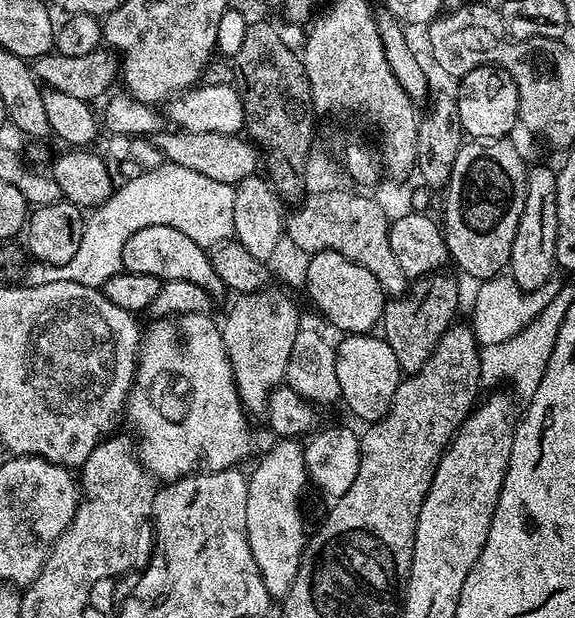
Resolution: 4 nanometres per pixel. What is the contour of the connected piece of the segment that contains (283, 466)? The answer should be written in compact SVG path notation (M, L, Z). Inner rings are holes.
M279 438L278 444L259 461L254 467L254 472L249 472L246 484L248 485L248 521L246 522L246 528L248 529L248 545L252 549L252 557L256 557L256 565L260 569L260 577L264 579L264 585L268 593L270 594L271 600L281 601L285 599L286 595L292 589L292 581L296 581L296 573L300 569L300 561L302 560L302 550L306 548L306 541L308 538L308 530L302 524L302 490L308 487L308 476L306 474L306 466L304 465L304 457L302 456L302 447L293 439Z

